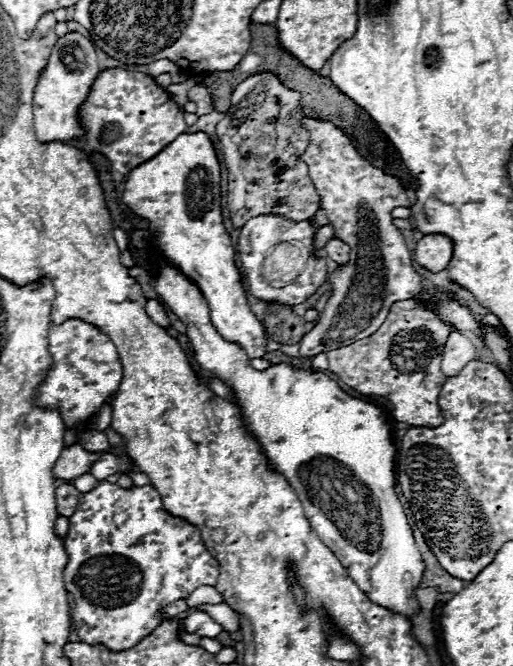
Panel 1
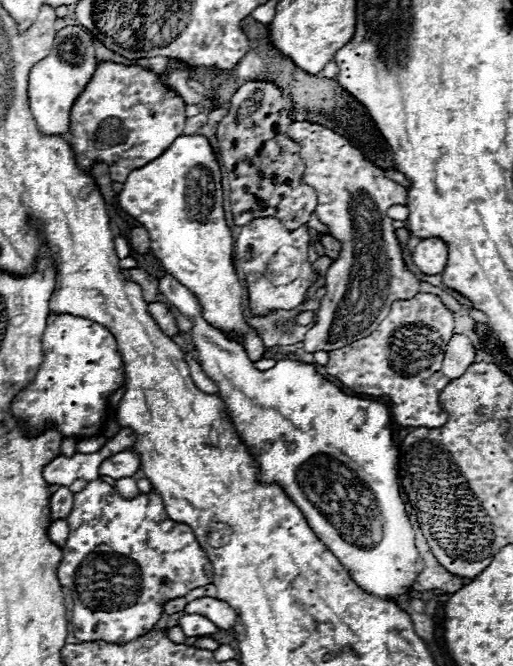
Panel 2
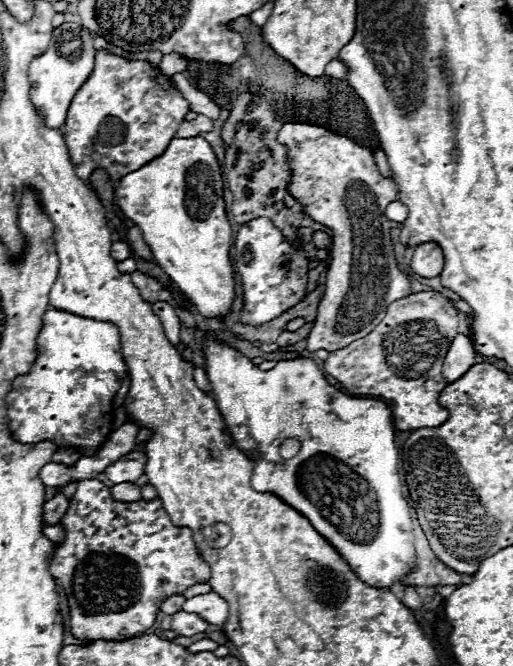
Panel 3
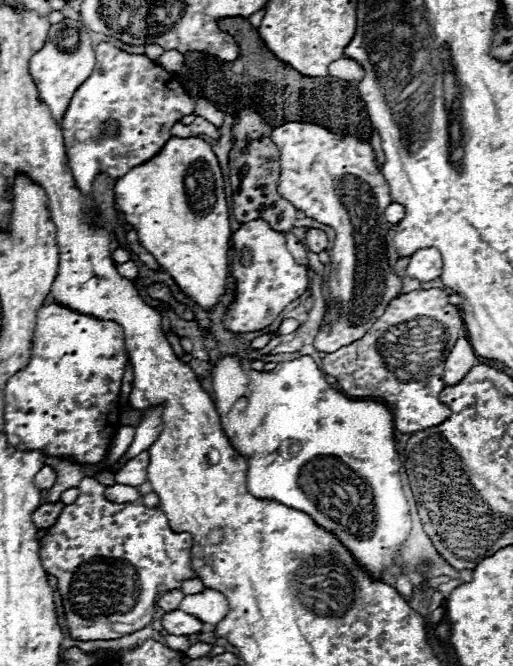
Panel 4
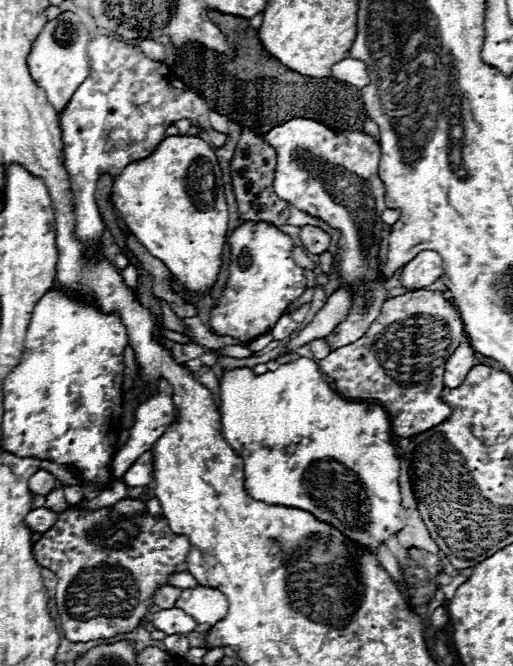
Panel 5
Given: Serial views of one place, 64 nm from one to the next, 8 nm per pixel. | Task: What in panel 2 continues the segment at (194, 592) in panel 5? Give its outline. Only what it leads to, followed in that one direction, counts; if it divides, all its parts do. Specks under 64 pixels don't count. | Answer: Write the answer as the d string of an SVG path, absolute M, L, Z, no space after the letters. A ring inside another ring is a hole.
M198 598L190 604L186 604L184 612L188 614L204 614L206 618L212 618L220 630L232 630L236 622L236 612L222 600L214 598Z

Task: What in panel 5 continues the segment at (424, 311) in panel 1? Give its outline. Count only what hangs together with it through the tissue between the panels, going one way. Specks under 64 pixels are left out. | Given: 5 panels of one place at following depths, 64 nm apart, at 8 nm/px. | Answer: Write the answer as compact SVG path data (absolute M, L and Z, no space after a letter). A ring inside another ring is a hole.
M416 290L386 300L380 316L372 322L366 334L360 340L330 352L324 360L320 360L320 370L334 378L336 392L340 396L350 400L378 400L390 416L394 434L408 438L450 418L450 406L440 400L440 392L444 388L442 374L446 360L454 354L460 342L466 342L466 332L454 304L448 302L440 290Z

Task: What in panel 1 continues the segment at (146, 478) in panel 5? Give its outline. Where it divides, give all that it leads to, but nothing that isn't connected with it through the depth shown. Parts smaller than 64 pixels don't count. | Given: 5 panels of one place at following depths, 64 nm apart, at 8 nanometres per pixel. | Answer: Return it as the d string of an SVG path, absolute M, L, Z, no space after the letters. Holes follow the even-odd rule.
M106 452L90 466L90 474L98 480L104 480L110 474L116 474L116 472L126 474L126 470L130 470L132 466L134 466L134 462L128 456L114 456L114 454Z

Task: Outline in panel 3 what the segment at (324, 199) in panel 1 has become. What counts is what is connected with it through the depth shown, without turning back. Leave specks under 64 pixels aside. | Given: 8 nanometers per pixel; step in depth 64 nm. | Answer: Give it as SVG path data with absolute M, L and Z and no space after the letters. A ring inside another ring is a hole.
M288 122L282 126L278 134L278 142L288 146L288 158L290 158L290 168L292 168L292 182L288 186L290 194L304 204L306 214L312 220L328 226L332 230L332 236L336 238L332 240L334 246L328 258L326 292L324 292L324 298L318 308L318 316L314 320L314 326L306 342L306 348L310 352L316 352L316 350L334 352L370 334L374 326L380 322L380 318L384 318L390 302L412 294L408 276L398 268L394 244L390 238L392 226L390 226L390 220L384 216L386 206L398 200L398 186L378 172L374 156L368 148L354 144L346 136L332 134L330 130L322 126Z

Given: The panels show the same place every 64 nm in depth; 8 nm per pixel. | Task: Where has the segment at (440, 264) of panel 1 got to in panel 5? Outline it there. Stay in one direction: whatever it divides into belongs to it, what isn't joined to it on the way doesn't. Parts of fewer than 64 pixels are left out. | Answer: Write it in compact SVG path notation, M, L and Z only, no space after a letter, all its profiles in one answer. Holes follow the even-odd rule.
M424 250L416 254L416 258L412 258L412 262L408 262L402 268L400 280L402 280L402 286L410 290L420 290L436 282L440 276L442 276L440 254L436 254L434 250Z

